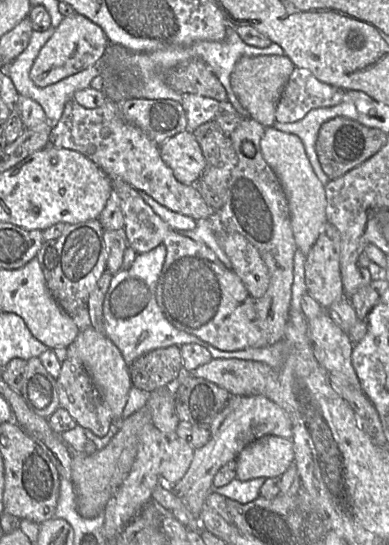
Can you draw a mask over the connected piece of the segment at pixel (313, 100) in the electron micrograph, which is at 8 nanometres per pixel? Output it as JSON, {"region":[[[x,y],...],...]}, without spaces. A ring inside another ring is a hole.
{"region":[[[295,67],[277,103],[275,120],[297,122],[312,109],[341,103],[344,94],[345,90],[319,81],[309,70]]]}

